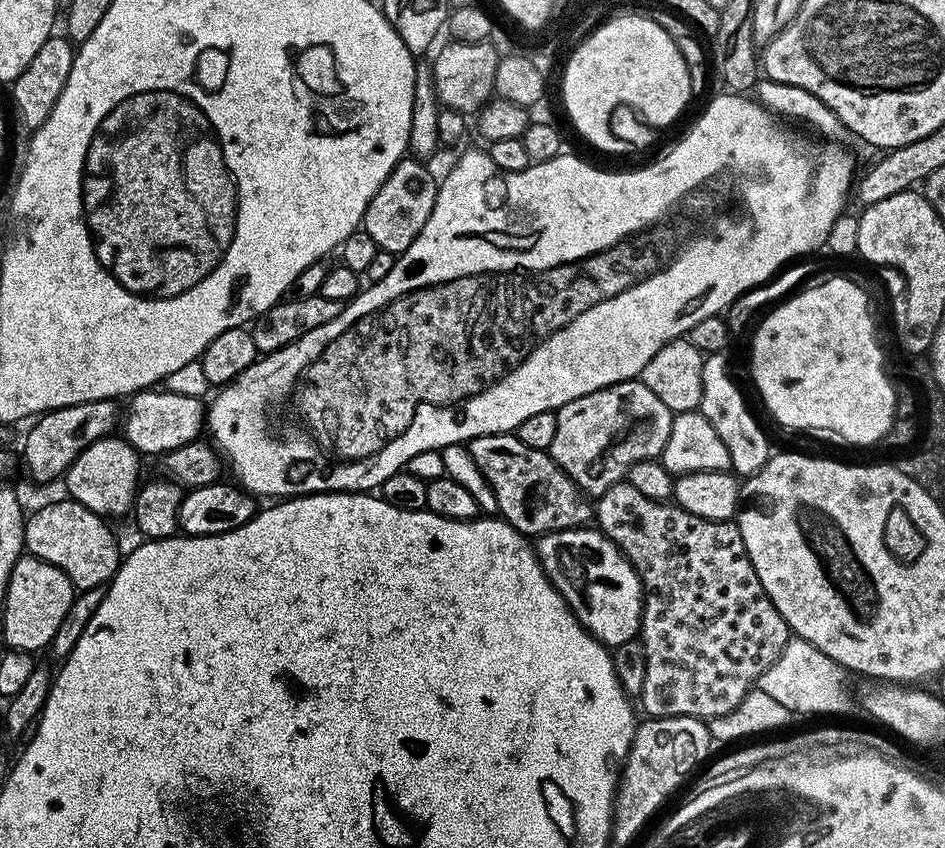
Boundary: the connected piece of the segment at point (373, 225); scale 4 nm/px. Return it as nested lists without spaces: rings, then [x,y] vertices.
[[[416,158],[399,160],[394,170],[382,182],[378,194],[370,198],[370,206],[366,206],[366,214],[362,221],[362,230],[375,236],[413,236],[419,234],[418,226],[426,222],[426,214],[431,214],[430,206],[436,201],[438,181],[430,178],[427,163]]]

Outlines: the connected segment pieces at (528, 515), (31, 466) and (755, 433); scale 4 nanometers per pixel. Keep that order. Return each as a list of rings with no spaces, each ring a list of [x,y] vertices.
[[[503,432],[469,440],[466,447],[494,494],[499,515],[524,536],[539,538],[550,532],[587,525],[593,519],[594,508],[589,497],[580,491],[547,452],[533,450],[518,442],[516,435]]]
[[[95,400],[43,413],[33,423],[37,424],[24,436],[24,460],[28,463],[29,474],[40,484],[48,484],[51,480],[59,481],[74,458],[78,458],[78,454],[86,450],[86,446],[117,431],[116,406],[116,400]]]
[[[713,352],[705,359],[704,374],[702,376],[702,402],[699,412],[708,419],[710,426],[718,430],[718,438],[726,442],[726,450],[730,450],[731,471],[737,477],[753,476],[768,460],[768,436],[760,429],[758,421],[752,417],[732,372],[728,369],[729,357],[723,352]]]

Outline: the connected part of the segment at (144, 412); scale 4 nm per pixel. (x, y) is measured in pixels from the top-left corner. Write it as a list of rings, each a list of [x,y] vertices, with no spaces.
[[[145,390],[131,397],[128,421],[123,421],[122,436],[137,452],[159,457],[191,445],[206,424],[206,404],[199,396],[183,396],[167,390]]]

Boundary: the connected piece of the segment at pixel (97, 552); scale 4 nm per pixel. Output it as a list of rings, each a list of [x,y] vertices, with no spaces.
[[[71,498],[56,500],[45,508],[40,508],[36,513],[27,517],[24,526],[24,547],[39,560],[50,562],[58,566],[70,578],[73,589],[83,590],[85,588],[99,588],[107,585],[116,574],[116,569],[122,563],[122,551],[116,545],[116,536],[108,529],[109,521],[105,517],[86,510],[78,501]]]

